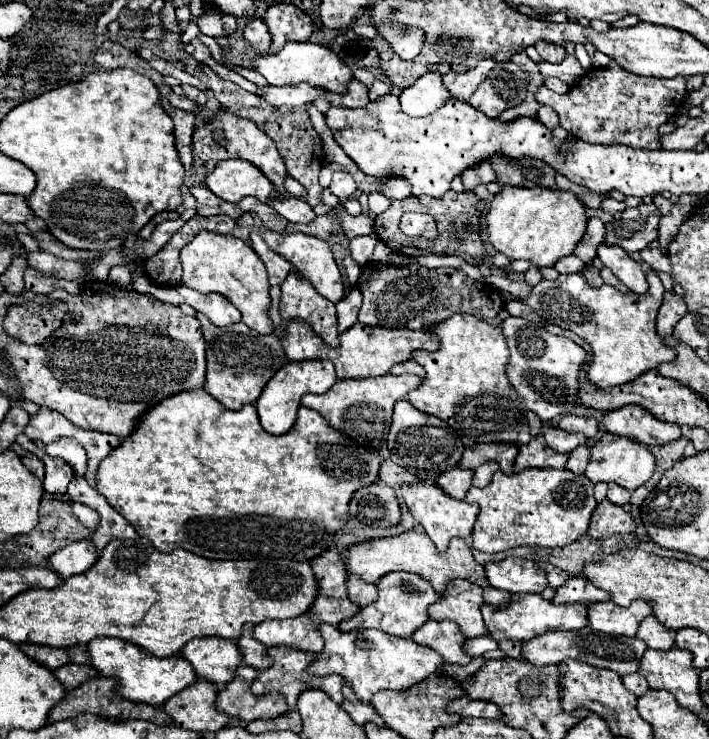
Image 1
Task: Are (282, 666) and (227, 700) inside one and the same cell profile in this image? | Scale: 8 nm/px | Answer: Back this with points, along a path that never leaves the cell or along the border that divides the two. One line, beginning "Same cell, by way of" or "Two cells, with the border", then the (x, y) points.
Two cells, with the border (260, 671), (258, 678), (251, 686), (253, 694), (255, 696), (270, 693), (282, 694), (287, 699), (290, 709)

